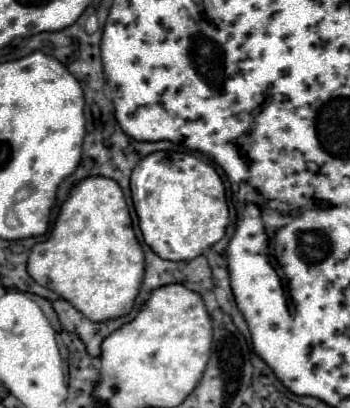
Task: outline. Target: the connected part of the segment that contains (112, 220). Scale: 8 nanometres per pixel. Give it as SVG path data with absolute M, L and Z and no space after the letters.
M91 176L79 182L63 202L51 236L31 248L27 270L35 282L71 302L85 318L91 318L91 322L107 322L129 314L145 276L145 254L135 238L129 208L119 184L103 176Z

